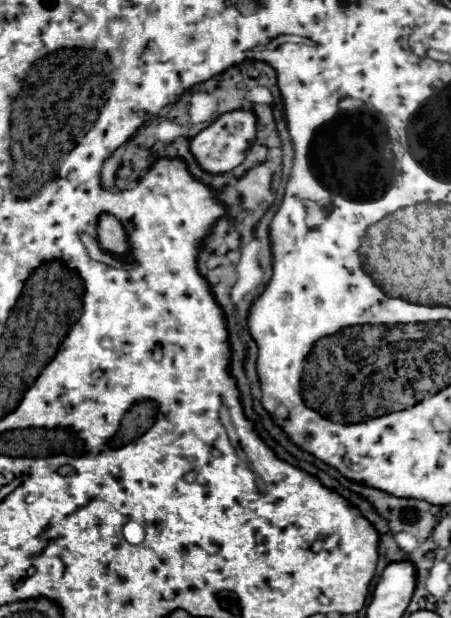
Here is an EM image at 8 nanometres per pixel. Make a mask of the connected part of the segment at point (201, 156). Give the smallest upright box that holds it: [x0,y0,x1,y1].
[190,110,256,174]

